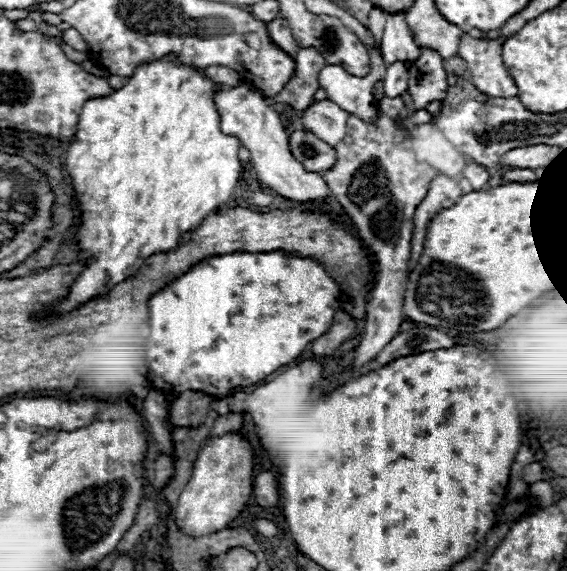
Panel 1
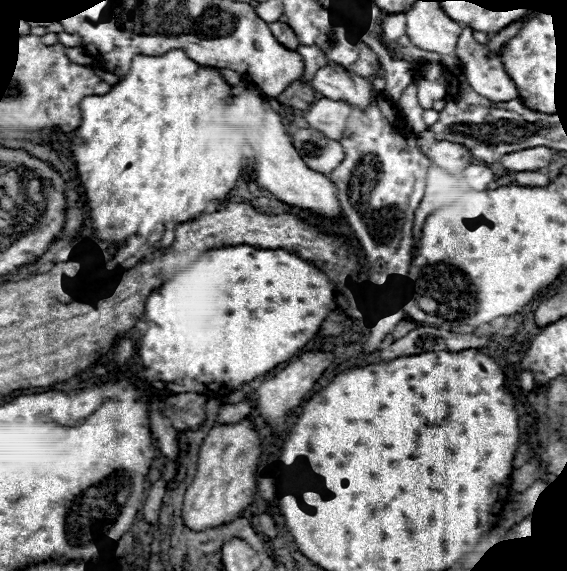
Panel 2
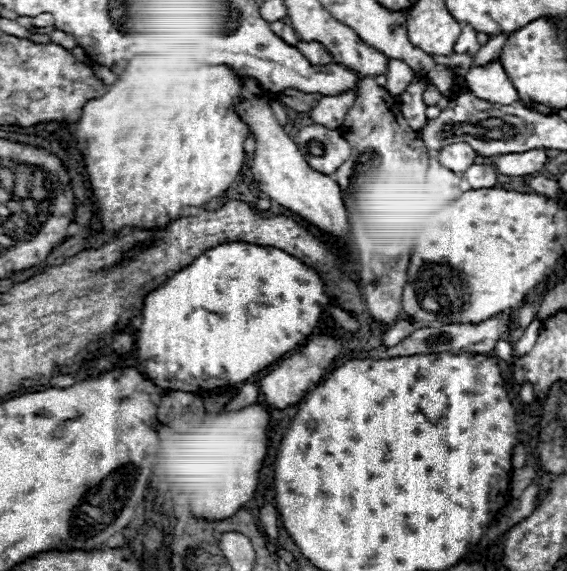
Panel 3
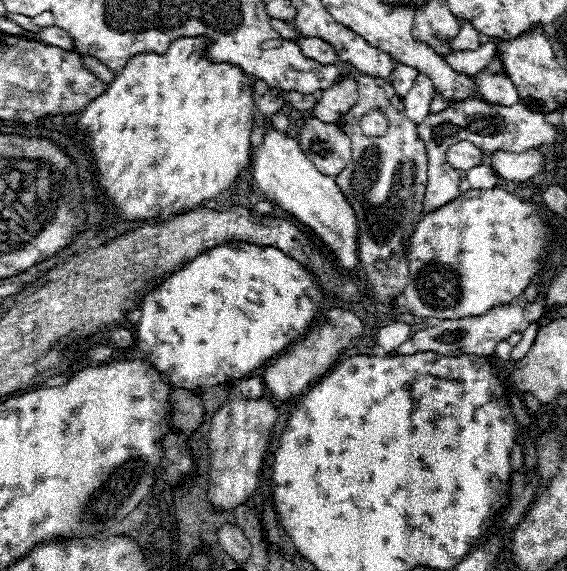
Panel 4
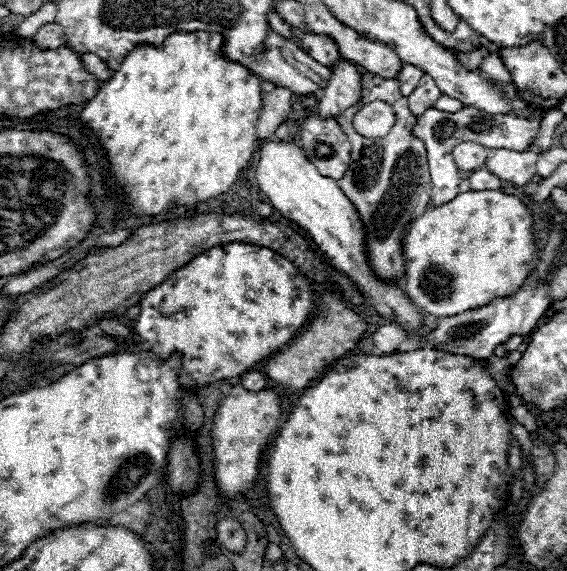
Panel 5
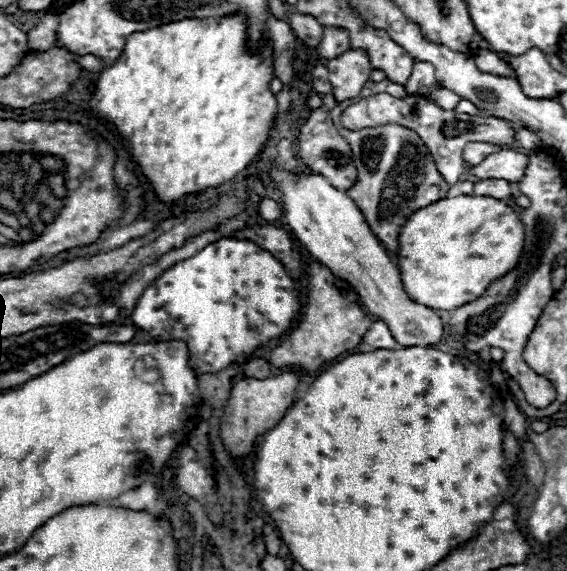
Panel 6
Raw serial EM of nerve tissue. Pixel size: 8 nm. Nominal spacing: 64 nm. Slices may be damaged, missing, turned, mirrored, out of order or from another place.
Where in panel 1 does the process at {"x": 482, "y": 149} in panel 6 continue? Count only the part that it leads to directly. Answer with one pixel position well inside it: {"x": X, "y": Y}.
{"x": 430, "y": 146}

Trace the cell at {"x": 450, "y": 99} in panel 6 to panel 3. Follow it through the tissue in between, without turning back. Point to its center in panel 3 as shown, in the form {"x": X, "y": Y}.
{"x": 412, "y": 105}

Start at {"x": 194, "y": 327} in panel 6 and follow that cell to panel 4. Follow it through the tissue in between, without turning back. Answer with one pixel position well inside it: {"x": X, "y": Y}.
{"x": 235, "y": 307}

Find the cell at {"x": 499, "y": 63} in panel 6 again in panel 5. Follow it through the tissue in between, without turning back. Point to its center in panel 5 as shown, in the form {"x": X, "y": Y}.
{"x": 493, "y": 66}

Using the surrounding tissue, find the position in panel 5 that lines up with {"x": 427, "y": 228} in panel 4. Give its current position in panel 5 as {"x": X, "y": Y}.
{"x": 427, "y": 228}

